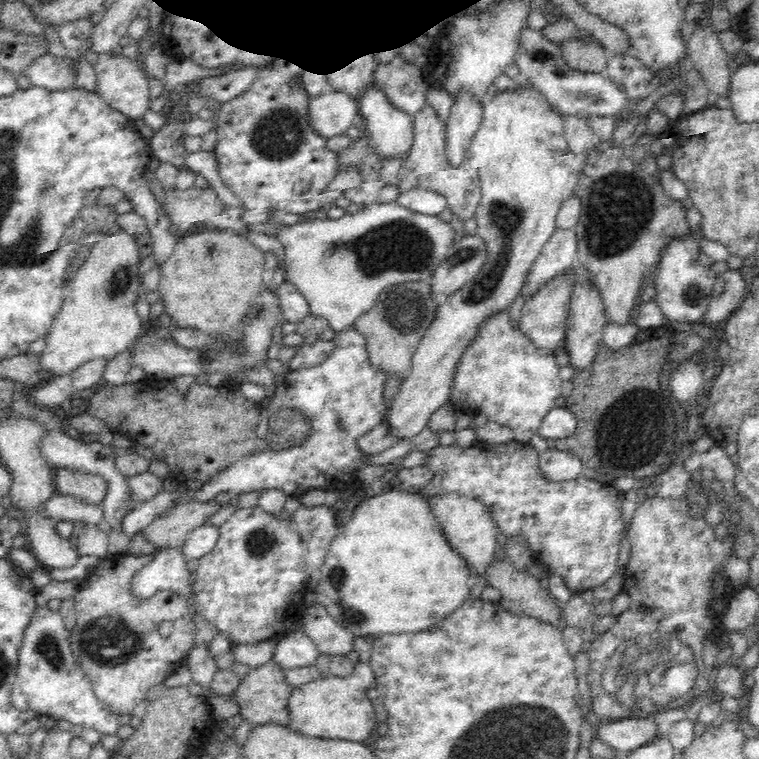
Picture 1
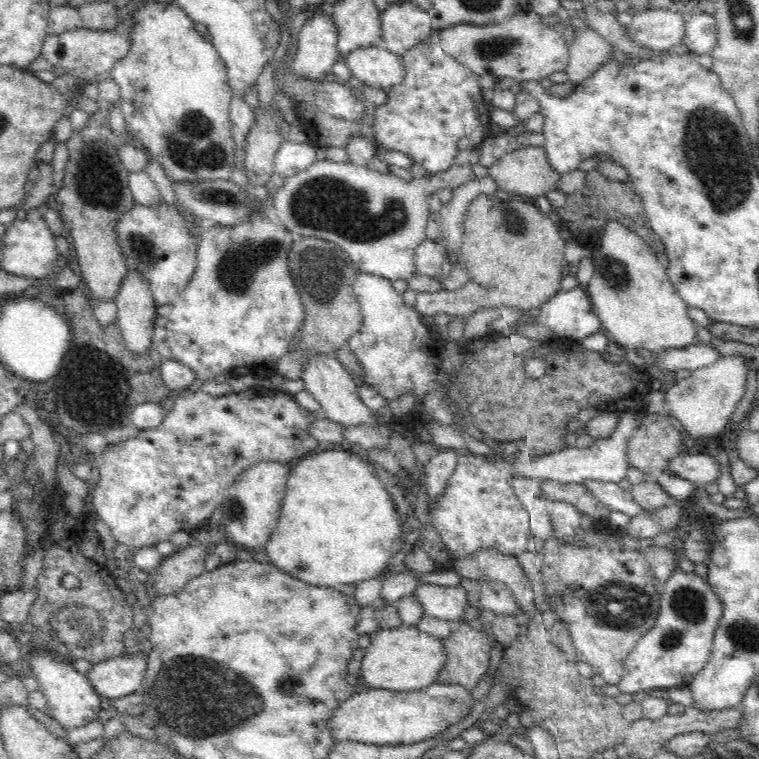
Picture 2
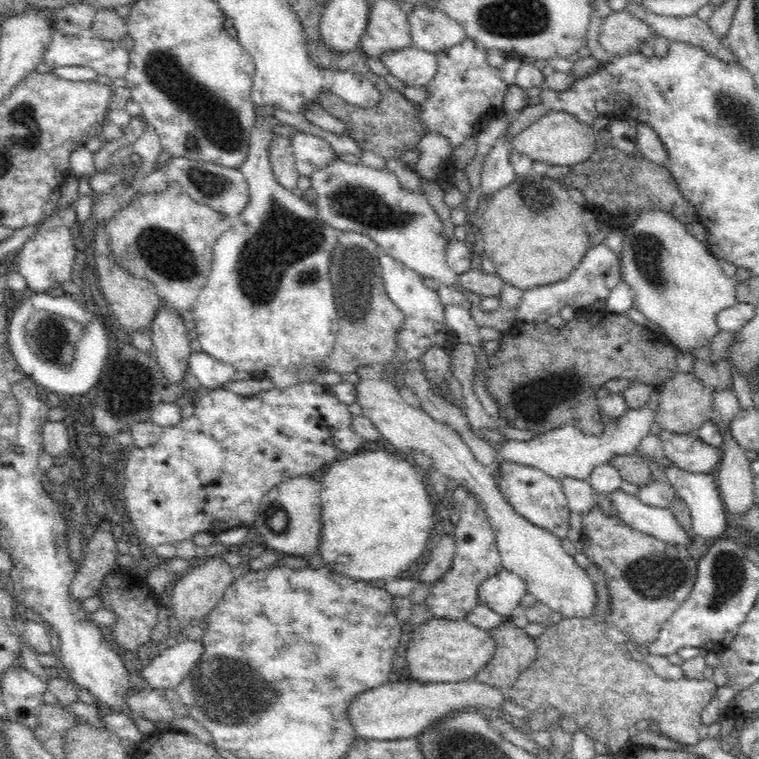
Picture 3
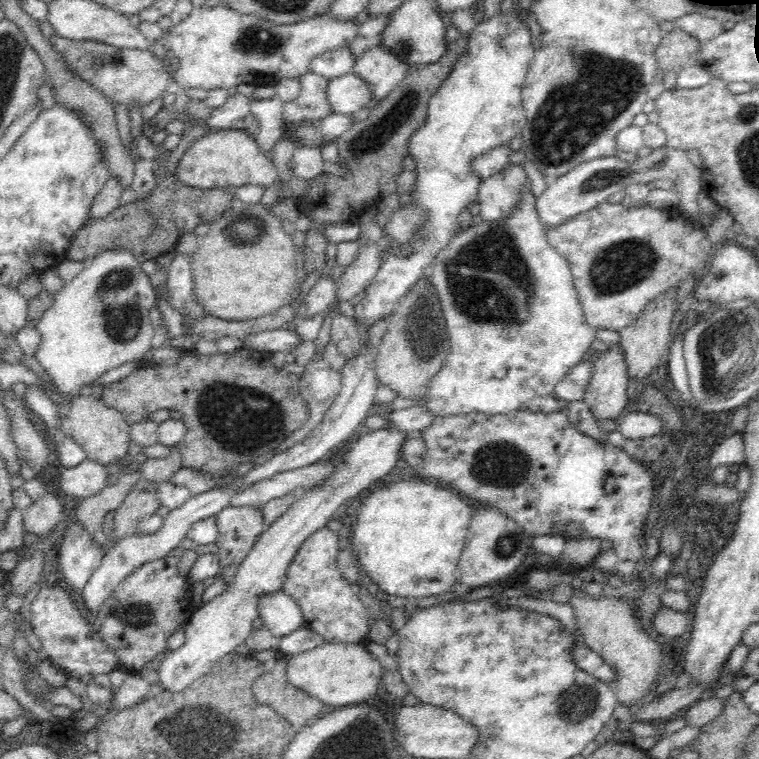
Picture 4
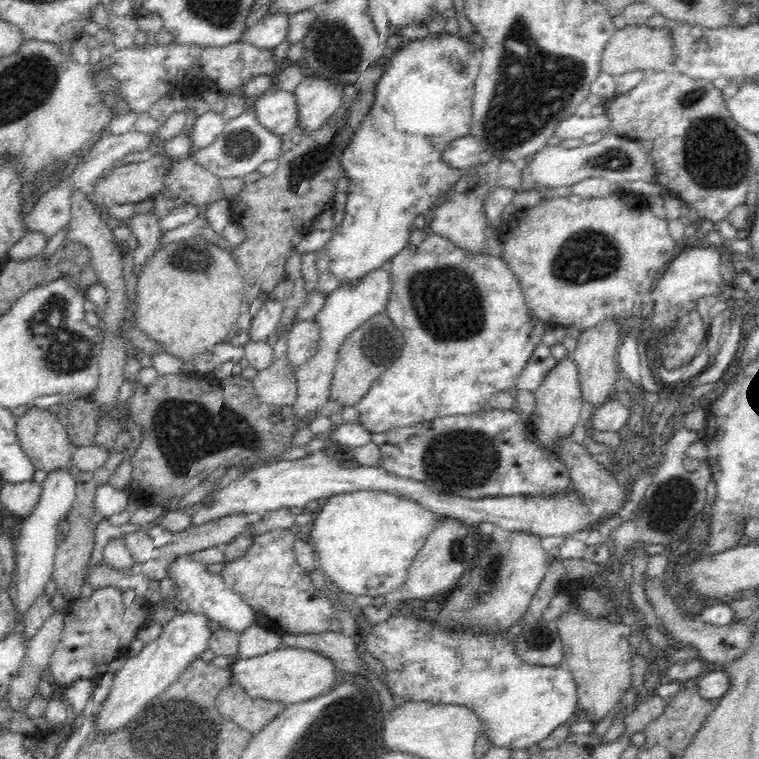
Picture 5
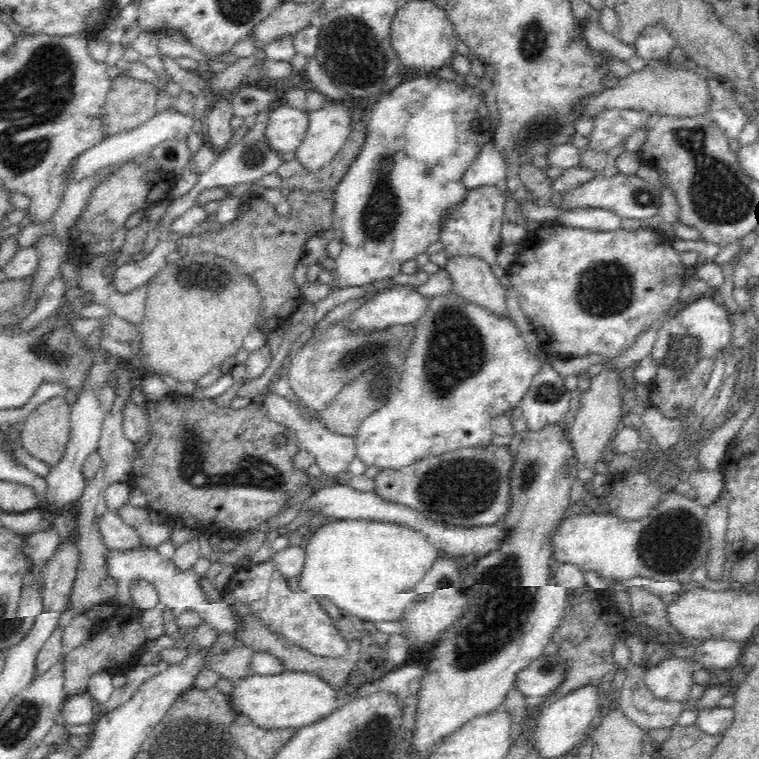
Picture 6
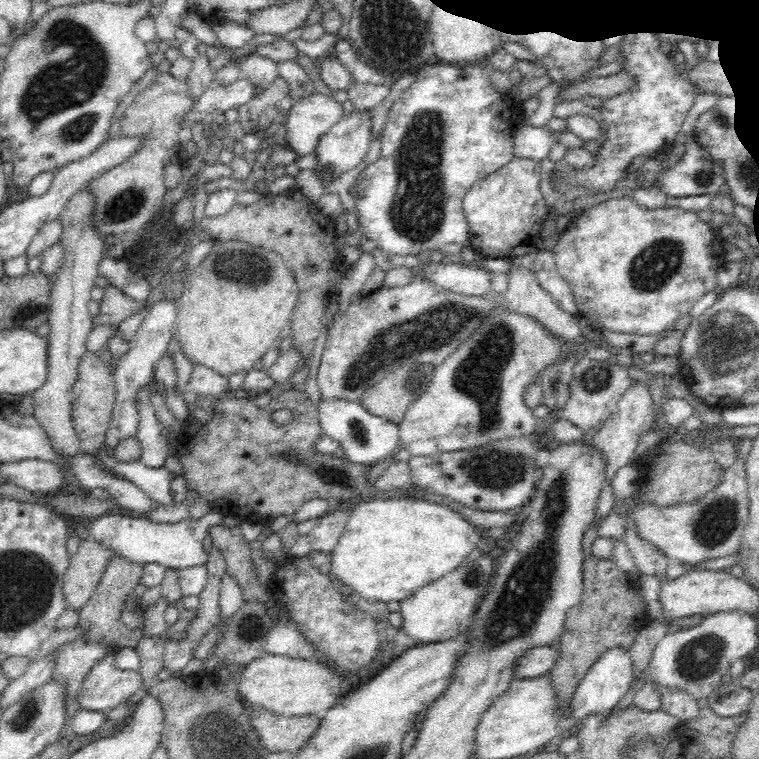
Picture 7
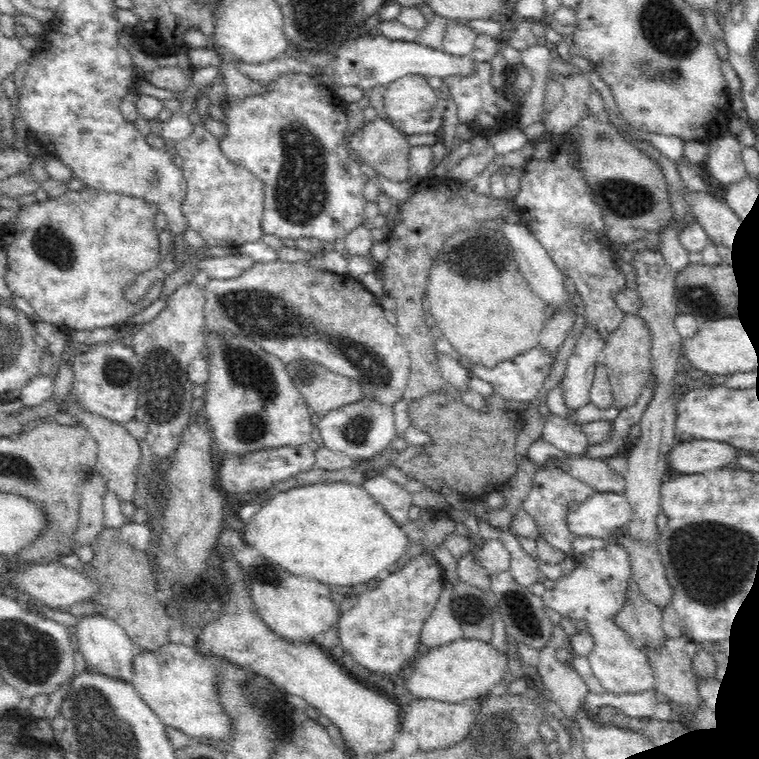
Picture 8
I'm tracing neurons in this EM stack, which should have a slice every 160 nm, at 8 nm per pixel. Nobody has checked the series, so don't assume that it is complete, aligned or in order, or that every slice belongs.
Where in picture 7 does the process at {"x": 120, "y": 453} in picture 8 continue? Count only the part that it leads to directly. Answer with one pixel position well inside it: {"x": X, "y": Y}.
{"x": 619, "y": 441}

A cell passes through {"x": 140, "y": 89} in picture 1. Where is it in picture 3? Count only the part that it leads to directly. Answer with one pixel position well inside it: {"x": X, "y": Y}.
{"x": 622, "y": 34}

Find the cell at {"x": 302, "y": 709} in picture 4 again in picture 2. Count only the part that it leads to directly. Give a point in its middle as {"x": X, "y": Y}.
{"x": 467, "y": 658}

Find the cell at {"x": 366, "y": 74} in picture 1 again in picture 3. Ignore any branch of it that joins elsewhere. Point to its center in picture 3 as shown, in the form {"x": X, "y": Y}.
{"x": 388, "y": 30}

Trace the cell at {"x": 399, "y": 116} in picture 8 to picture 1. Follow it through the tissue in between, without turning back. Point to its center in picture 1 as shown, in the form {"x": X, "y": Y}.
{"x": 332, "y": 113}

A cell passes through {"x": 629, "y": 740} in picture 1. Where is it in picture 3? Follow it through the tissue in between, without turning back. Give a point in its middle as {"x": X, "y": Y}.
{"x": 166, "y": 672}

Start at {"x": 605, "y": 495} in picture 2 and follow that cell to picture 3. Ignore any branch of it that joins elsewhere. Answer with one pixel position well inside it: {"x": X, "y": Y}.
{"x": 707, "y": 512}

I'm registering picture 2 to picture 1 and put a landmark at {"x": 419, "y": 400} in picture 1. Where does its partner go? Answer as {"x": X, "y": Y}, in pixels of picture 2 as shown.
{"x": 300, "y": 350}

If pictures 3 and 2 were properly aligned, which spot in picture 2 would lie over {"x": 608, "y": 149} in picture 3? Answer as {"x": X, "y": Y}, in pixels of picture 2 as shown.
{"x": 589, "y": 184}

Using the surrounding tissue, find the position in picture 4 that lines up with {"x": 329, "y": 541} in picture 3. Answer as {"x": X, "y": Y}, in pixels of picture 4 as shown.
{"x": 463, "y": 558}

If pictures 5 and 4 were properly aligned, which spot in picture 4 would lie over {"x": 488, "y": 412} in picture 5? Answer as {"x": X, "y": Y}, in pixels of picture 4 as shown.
{"x": 529, "y": 419}

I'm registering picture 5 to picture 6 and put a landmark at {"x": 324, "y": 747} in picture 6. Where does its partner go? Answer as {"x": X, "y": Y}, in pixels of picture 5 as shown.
{"x": 313, "y": 726}

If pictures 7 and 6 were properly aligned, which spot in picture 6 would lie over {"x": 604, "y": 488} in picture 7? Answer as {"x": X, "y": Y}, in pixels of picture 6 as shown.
{"x": 564, "y": 510}

